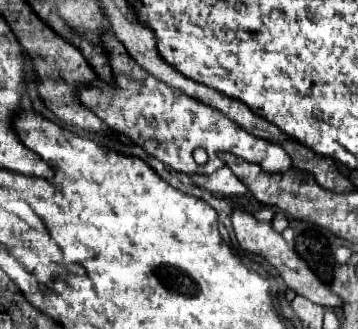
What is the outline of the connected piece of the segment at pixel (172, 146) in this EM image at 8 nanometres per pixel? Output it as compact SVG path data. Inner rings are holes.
M112 32L104 34L102 40L104 40L104 46L108 46L108 50L110 50L110 58L112 58L110 64L112 64L116 82L114 84L108 84L104 80L96 80L90 90L86 90L86 92L80 94L80 100L84 102L86 108L94 110L102 120L106 120L106 124L112 130L116 130L122 136L128 136L132 142L136 142L138 146L142 146L150 156L162 160L172 170L186 172L186 174L212 174L212 172L216 172L218 168L224 166L224 162L218 158L220 152L230 152L230 154L236 154L236 156L248 160L248 162L260 164L266 172L286 172L292 166L290 156L280 146L270 144L270 142L266 142L262 138L252 136L250 132L246 132L244 128L240 128L232 120L228 120L224 114L220 114L220 112L216 112L216 110L200 104L198 100L186 96L182 90L176 90L176 88L172 88L172 86L168 86L168 84L152 78L152 74L148 74L144 68L140 68L140 66L136 66L136 62L132 62L132 56L124 50L124 46L114 38ZM196 148L204 148L208 152L208 162L204 166L196 164L194 158L192 158L192 152Z

